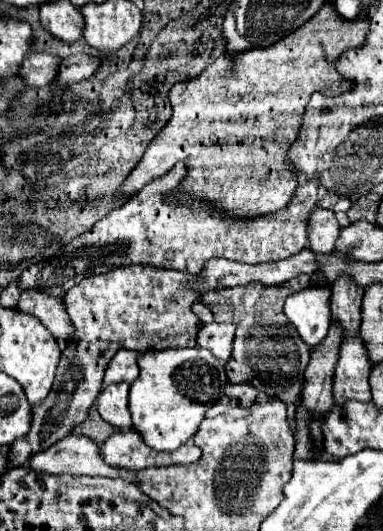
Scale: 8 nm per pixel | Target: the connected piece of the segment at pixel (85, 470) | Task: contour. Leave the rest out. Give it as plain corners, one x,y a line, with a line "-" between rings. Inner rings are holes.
66,436
58,440
54,446
32,454
28,466
46,474
74,474
74,476
108,476
108,478
128,478
134,472
116,470
108,466
98,452
98,444
94,444
86,436

